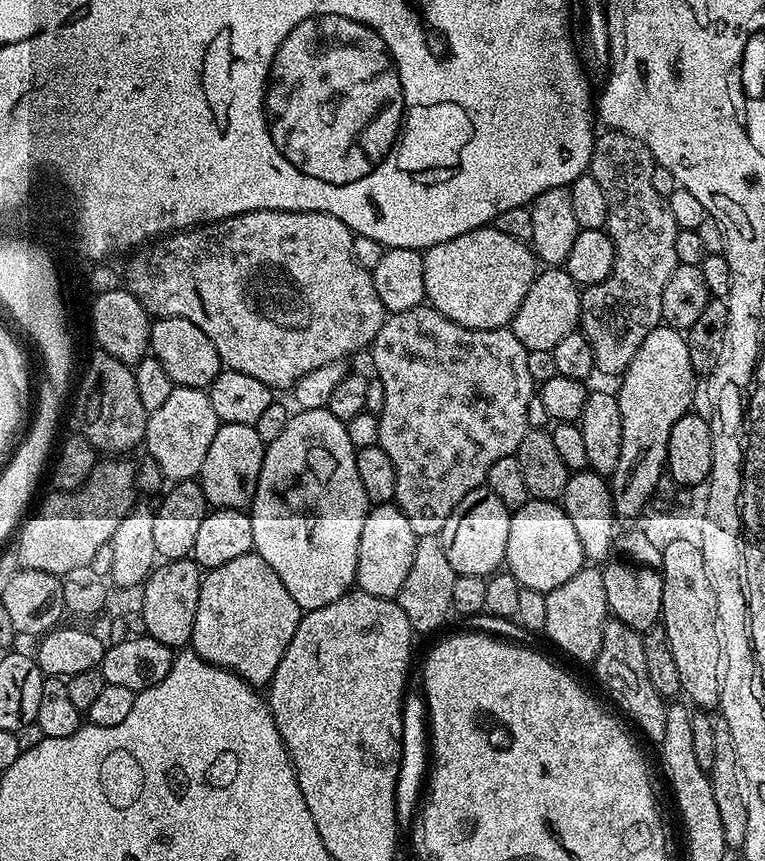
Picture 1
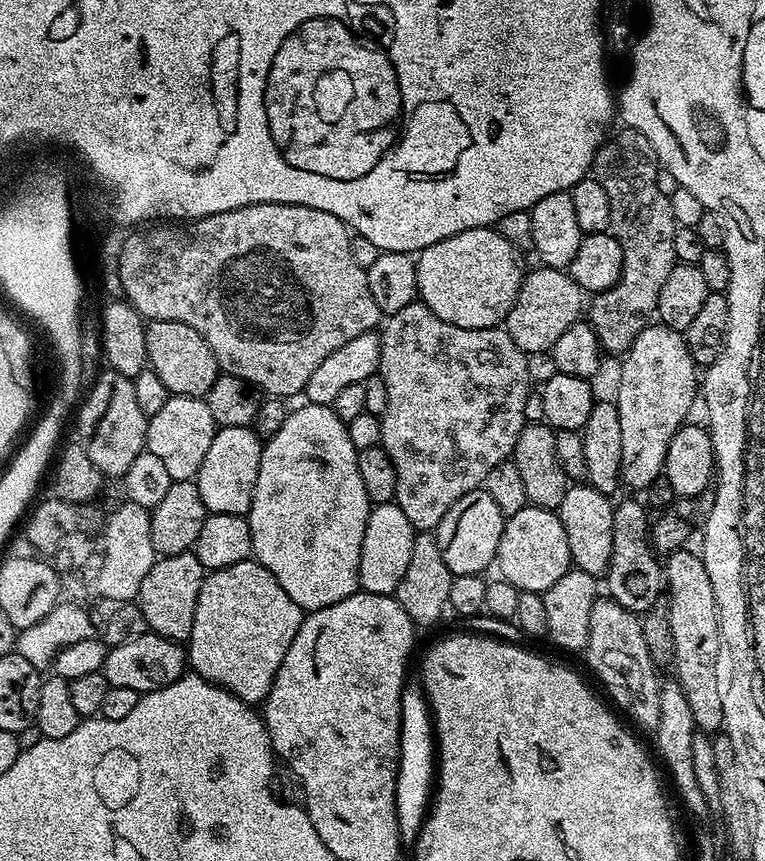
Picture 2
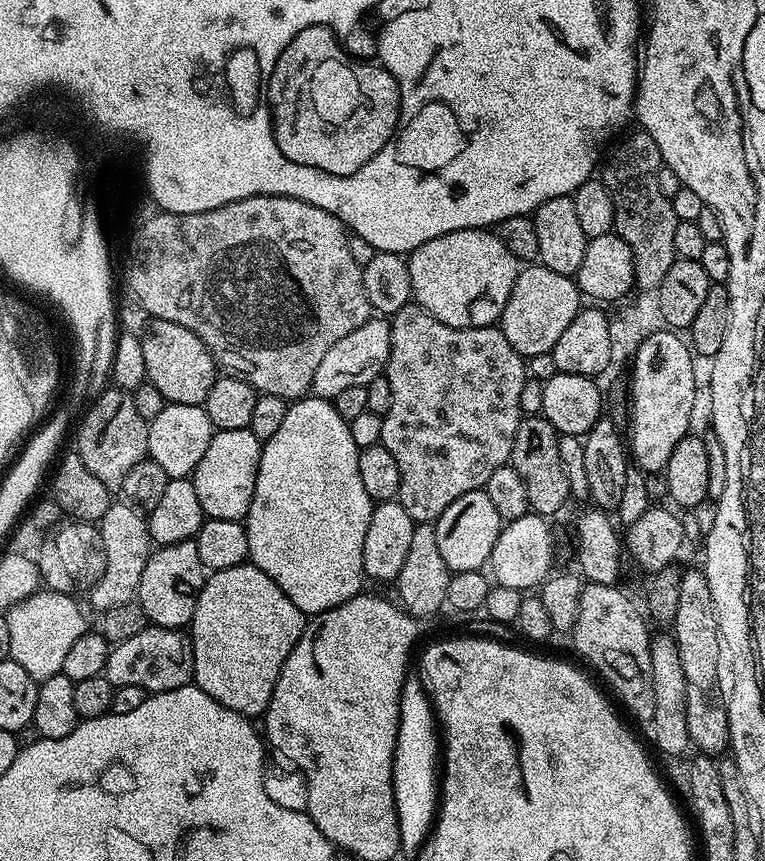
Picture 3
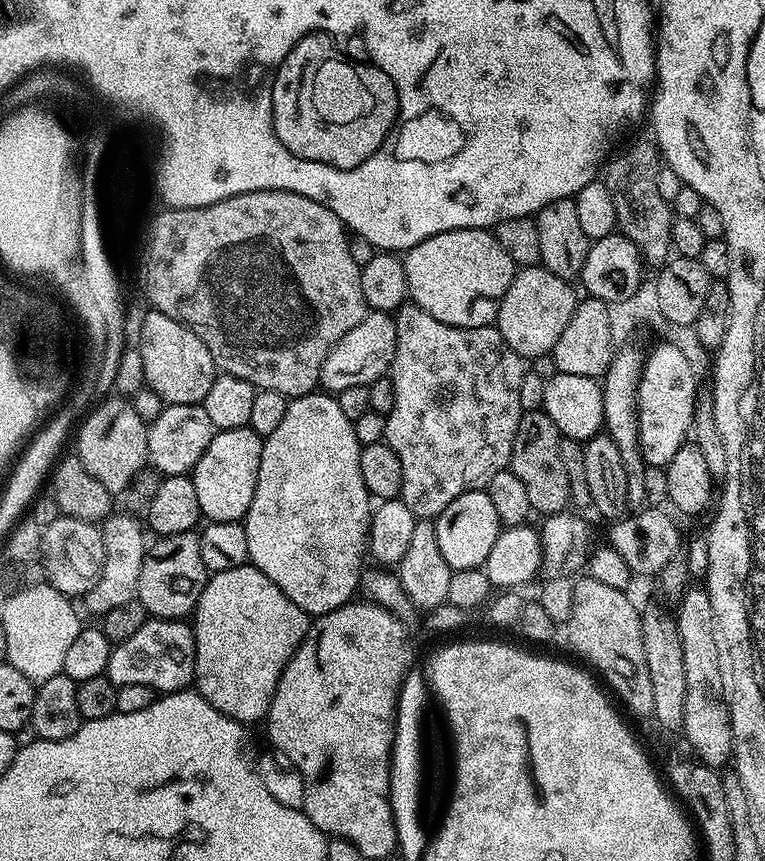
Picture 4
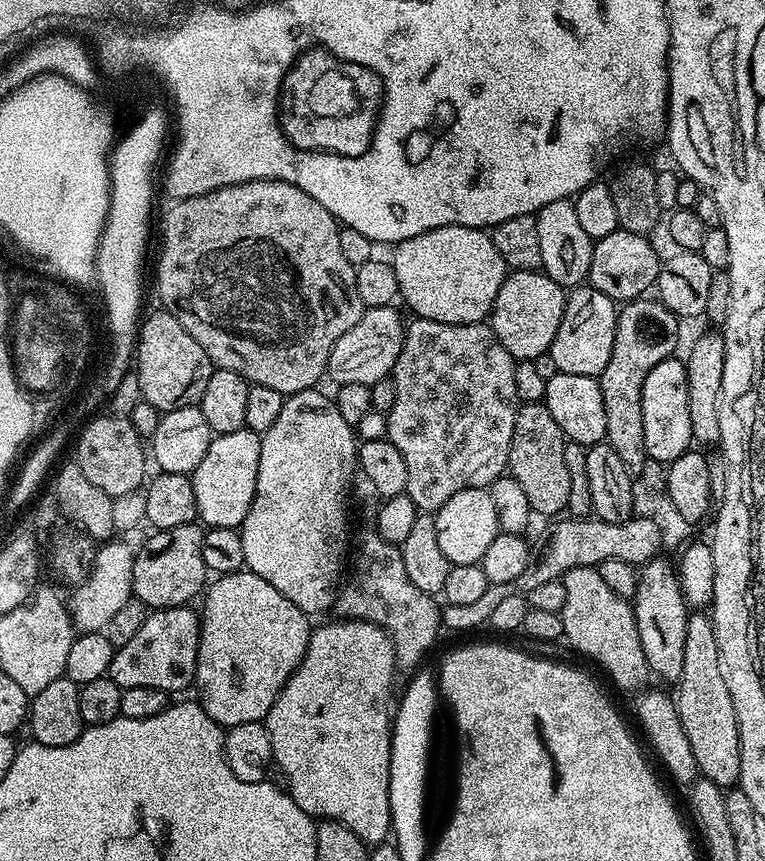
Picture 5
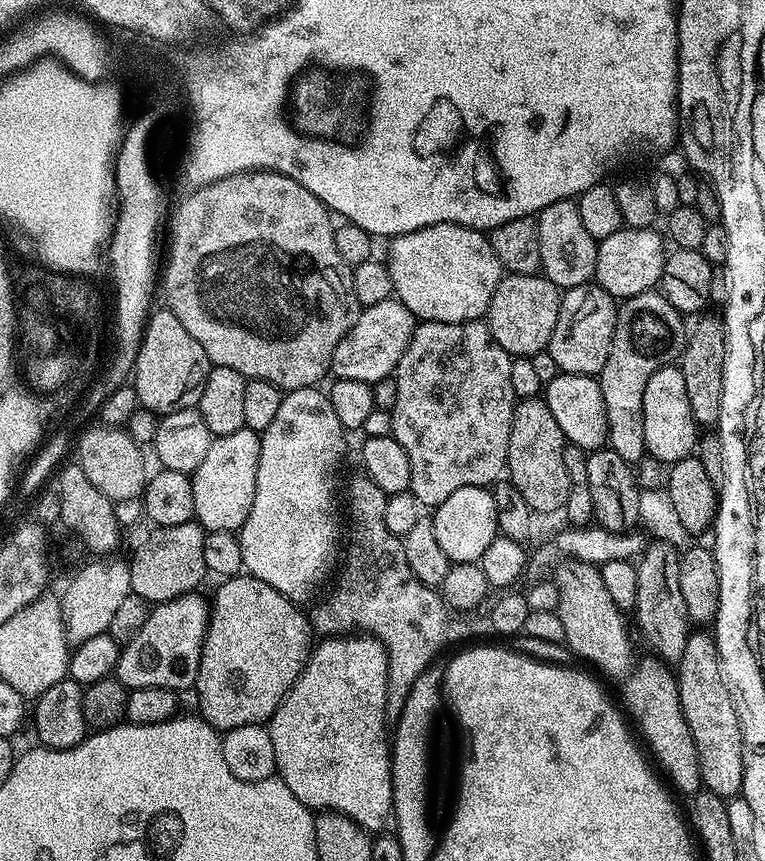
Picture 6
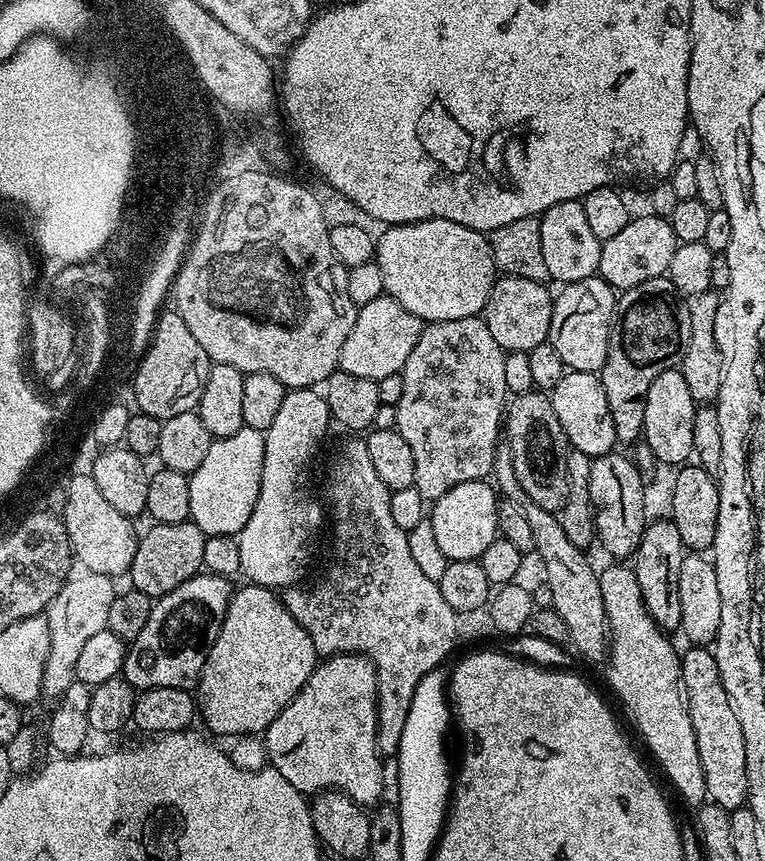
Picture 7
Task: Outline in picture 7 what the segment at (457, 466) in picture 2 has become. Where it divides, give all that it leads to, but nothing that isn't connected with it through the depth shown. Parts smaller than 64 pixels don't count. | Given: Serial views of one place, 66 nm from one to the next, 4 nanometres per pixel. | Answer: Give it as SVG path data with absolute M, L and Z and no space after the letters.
M471 316L470 318L454 318L453 320L434 320L425 323L422 334L418 338L418 343L414 345L414 350L410 350L410 358L406 358L404 371L402 373L402 399L396 406L396 431L406 438L406 443L410 445L410 451L414 453L414 482L412 487L422 494L426 502L435 502L442 498L454 486L462 486L462 482L474 482L491 477L492 466L494 464L494 454L497 444L502 440L502 425L506 415L506 405L510 399L510 393L506 386L506 353L498 342L490 335L490 326L480 316Z

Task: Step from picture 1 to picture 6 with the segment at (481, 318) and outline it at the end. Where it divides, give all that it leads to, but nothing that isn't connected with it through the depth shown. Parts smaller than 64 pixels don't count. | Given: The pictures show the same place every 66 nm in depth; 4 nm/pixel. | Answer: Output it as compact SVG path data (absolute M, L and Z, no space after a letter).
M435 224L414 230L410 234L391 237L386 263L392 279L395 299L401 300L417 321L433 320L461 324L467 320L487 317L490 298L502 275L500 260L494 254L483 231L461 224Z

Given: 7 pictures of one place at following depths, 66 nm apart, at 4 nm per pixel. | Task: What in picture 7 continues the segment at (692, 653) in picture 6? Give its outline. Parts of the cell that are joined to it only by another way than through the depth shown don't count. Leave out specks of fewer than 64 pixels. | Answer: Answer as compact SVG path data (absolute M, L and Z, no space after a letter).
M688 646L683 649L680 657L680 687L684 689L684 700L688 704L690 722L694 726L694 738L698 742L698 758L702 758L702 774L706 778L706 794L713 804L722 806L722 810L732 813L734 810L745 807L748 804L748 771L746 770L746 738L742 734L742 722L738 722L738 714L732 705L732 699L726 694L726 686L722 686L722 674L718 674L718 662L716 653L708 646Z

